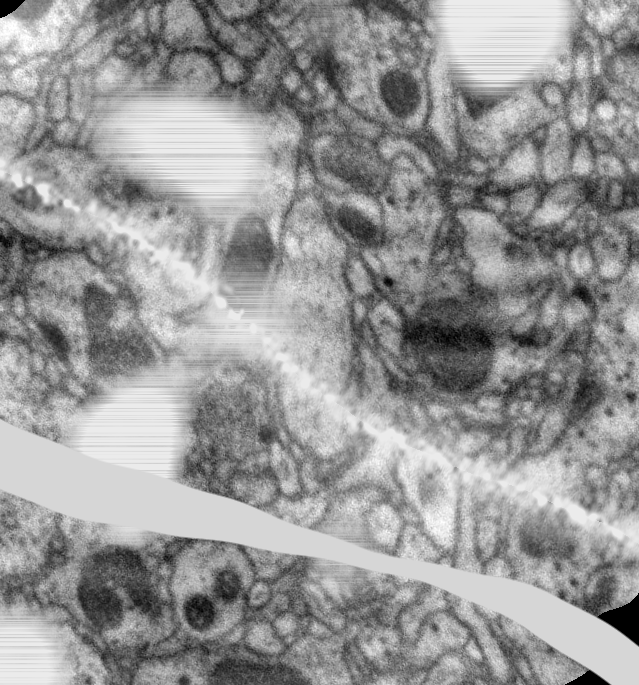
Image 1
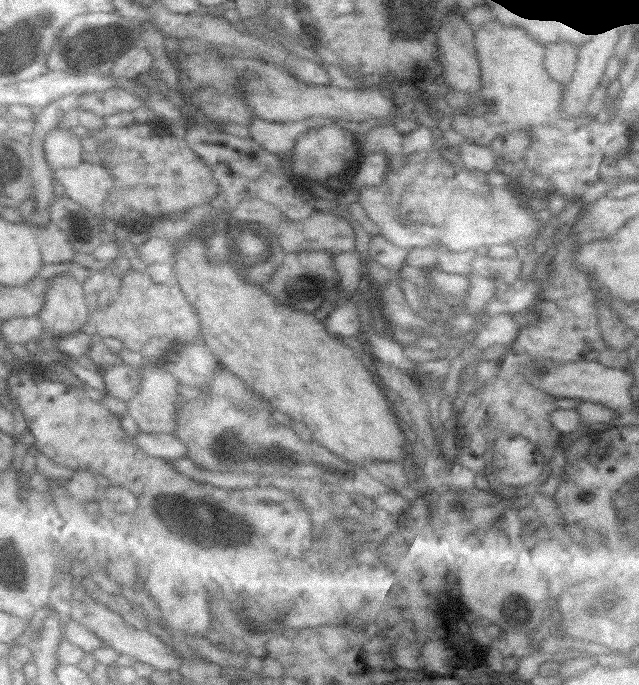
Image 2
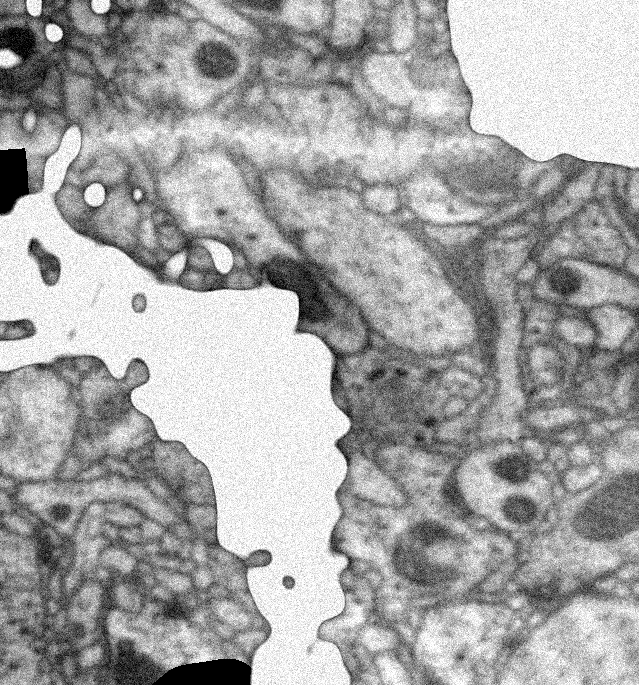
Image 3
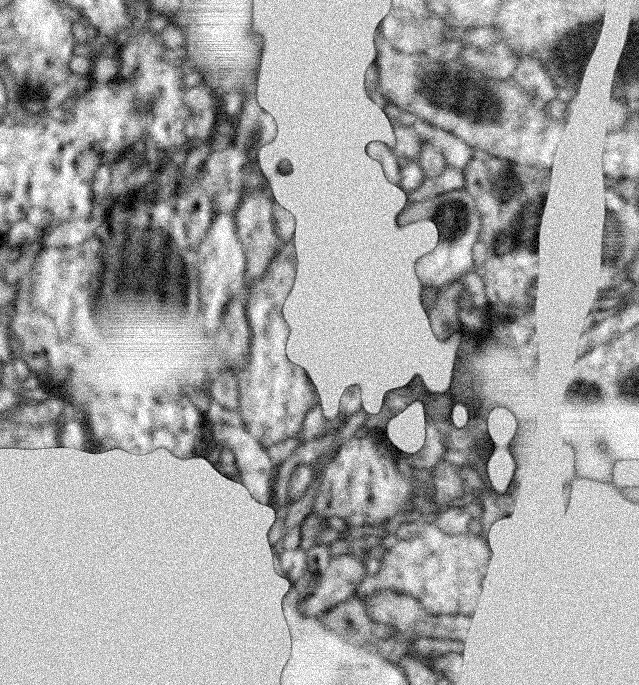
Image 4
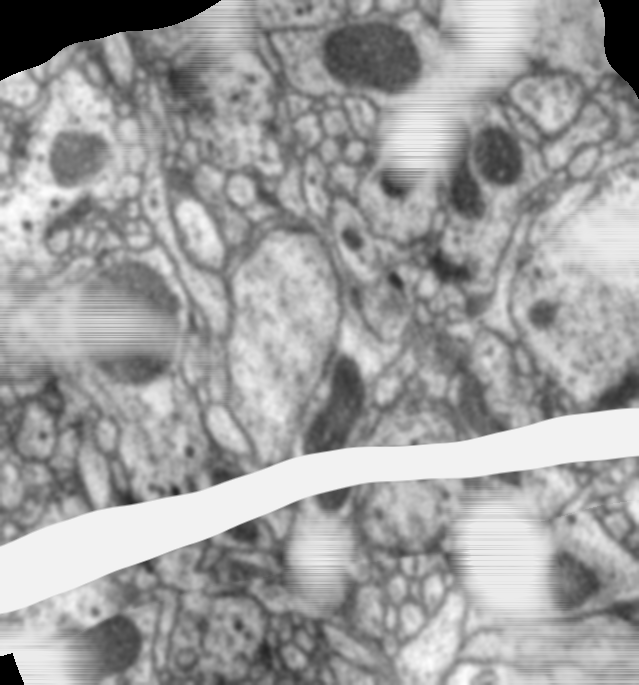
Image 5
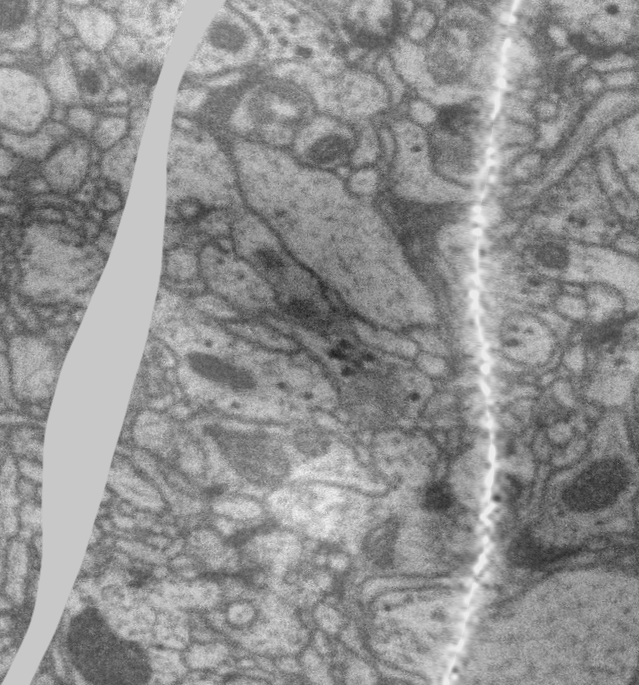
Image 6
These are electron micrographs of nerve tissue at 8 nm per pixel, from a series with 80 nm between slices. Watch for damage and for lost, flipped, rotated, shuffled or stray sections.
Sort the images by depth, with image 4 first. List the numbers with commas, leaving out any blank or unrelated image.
4, 5, 1, 3, 6, 2

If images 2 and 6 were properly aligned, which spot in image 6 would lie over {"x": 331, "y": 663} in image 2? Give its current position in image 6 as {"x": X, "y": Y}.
{"x": 333, "y": 518}

